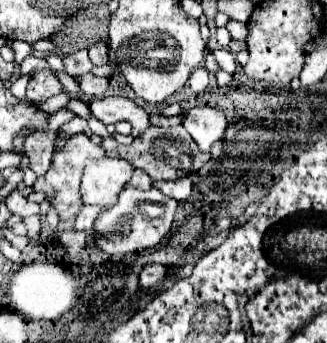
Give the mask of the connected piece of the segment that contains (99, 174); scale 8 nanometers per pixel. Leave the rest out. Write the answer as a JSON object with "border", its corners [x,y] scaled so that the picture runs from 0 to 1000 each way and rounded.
{"border":[[[306,461],[269,472],[245,542],[251,589],[343,606],[355,595],[361,560],[391,536],[404,496],[410,490],[398,472],[361,461]]]}

